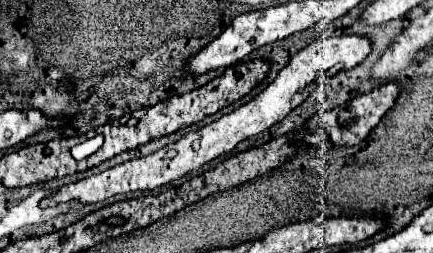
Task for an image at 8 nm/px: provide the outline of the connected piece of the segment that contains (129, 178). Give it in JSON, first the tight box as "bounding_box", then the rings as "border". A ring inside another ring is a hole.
{"bounding_box":[51,36,371,204],"border":[[[333,36],[333,38],[319,38],[313,44],[309,44],[307,48],[303,48],[301,52],[297,52],[289,64],[277,74],[277,78],[265,88],[261,90],[257,96],[253,96],[247,104],[235,108],[233,112],[221,116],[219,120],[195,130],[195,132],[187,132],[181,140],[163,146],[161,150],[149,154],[149,156],[141,156],[129,162],[123,162],[119,166],[113,166],[97,176],[89,176],[83,178],[79,182],[67,184],[61,190],[57,190],[55,194],[51,194],[51,198],[59,204],[59,202],[69,202],[69,200],[79,200],[81,204],[95,204],[101,202],[109,196],[115,194],[125,194],[125,192],[133,192],[133,190],[153,190],[159,186],[165,186],[181,176],[185,176],[191,170],[201,168],[203,164],[215,160],[217,156],[231,152],[241,140],[257,136],[259,132],[267,130],[269,126],[273,126],[275,122],[283,120],[293,108],[297,108],[307,94],[319,86],[325,84],[333,74],[337,74],[339,70],[349,70],[353,66],[357,66],[359,62],[363,62],[363,58],[371,52],[371,44],[367,38],[363,36]]]}

